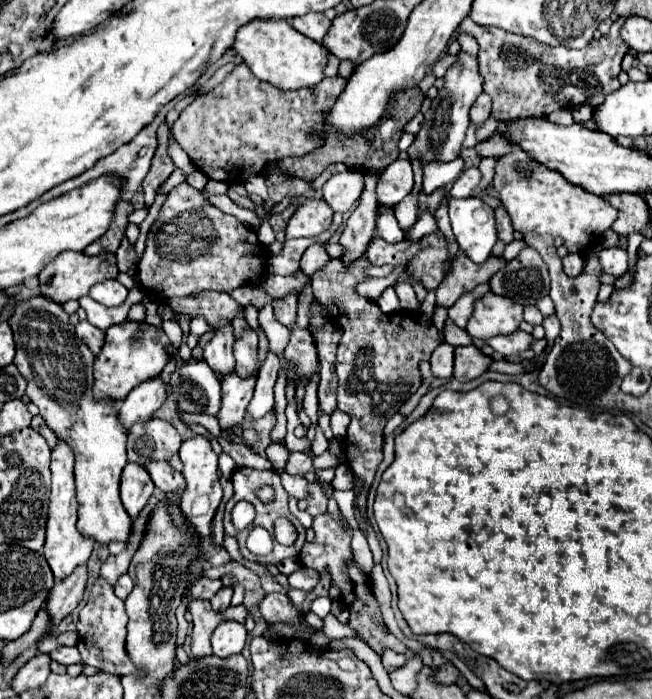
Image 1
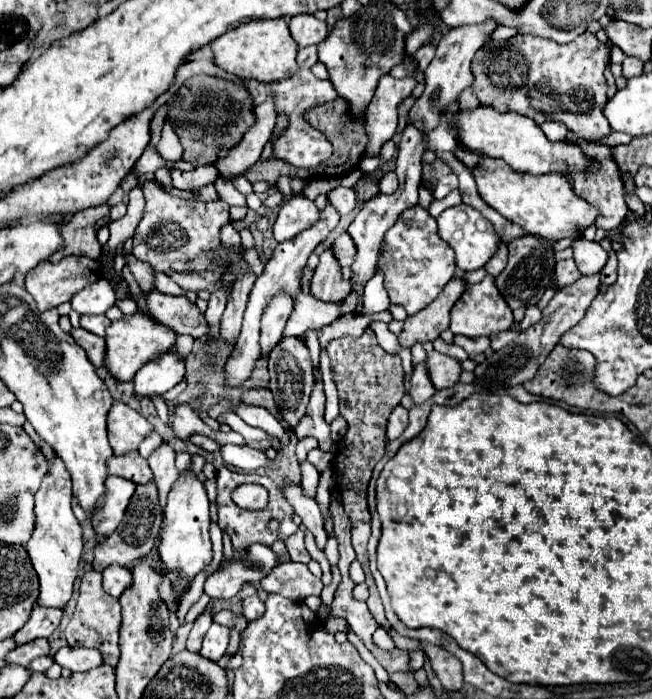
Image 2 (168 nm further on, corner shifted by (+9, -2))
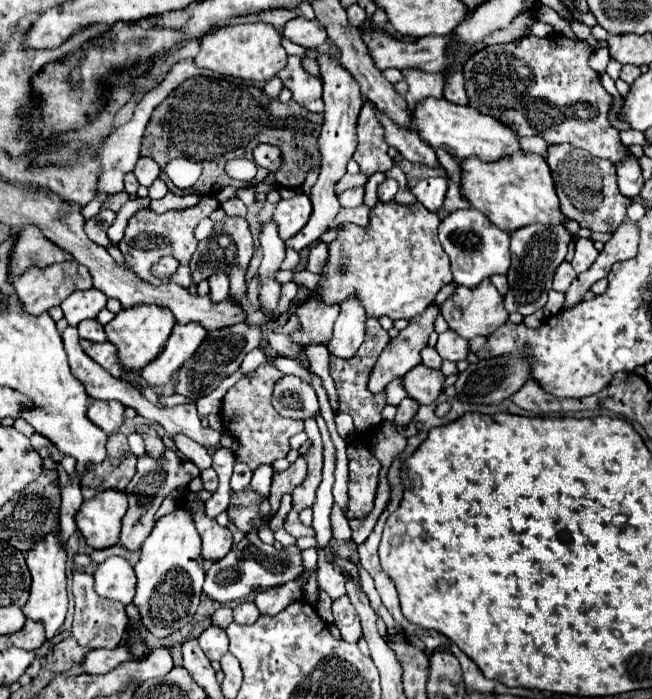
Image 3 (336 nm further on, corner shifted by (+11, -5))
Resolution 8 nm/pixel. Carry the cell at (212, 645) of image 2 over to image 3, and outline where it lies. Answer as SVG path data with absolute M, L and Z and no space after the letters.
M211 626L199 636L199 646L207 654L209 660L219 660L223 654L227 654L227 634L223 628Z

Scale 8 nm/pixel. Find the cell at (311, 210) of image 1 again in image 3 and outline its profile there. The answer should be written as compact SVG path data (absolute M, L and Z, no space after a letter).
M295 194L293 198L279 200L273 212L273 220L279 226L279 236L283 240L295 236L311 216L311 200L305 194Z

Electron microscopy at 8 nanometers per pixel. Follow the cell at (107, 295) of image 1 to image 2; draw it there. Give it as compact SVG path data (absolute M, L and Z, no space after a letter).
M99 279L95 283L89 283L85 289L73 295L71 305L81 315L99 315L105 313L109 307L115 305L115 293L113 287L107 283L107 279Z

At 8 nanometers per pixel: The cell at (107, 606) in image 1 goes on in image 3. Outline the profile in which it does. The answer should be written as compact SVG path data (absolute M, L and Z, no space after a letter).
M75 572L73 582L71 582L73 598L75 598L75 620L73 620L73 636L77 642L89 646L89 648L115 648L119 646L119 640L125 634L127 626L127 614L125 614L125 604L117 600L107 600L101 598L95 588L93 588L93 576L87 572Z

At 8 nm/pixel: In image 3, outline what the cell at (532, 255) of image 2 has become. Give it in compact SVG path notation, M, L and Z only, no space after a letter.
M529 224L511 234L511 270L509 270L509 292L505 296L505 310L519 312L523 316L541 310L547 302L547 292L551 290L551 280L559 264L565 260L567 244L573 234L563 226Z

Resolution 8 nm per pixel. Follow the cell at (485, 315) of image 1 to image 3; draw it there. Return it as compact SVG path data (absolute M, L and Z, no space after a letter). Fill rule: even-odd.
M483 280L477 288L455 288L455 294L449 296L441 304L441 314L447 320L449 328L453 328L461 338L469 340L475 336L489 336L489 332L495 332L501 324L507 322L507 310L503 308L503 296L497 292L497 288L491 284L491 280ZM455 304L461 306L461 312L455 310ZM459 314L459 318L457 318Z

